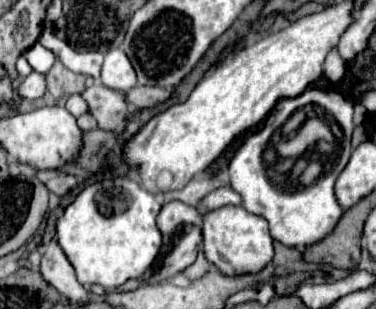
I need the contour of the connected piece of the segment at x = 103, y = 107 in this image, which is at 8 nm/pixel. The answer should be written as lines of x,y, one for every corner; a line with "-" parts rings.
92,85
80,93
88,103
88,111
94,115
98,129
120,133
130,117
124,93
108,89
104,85

